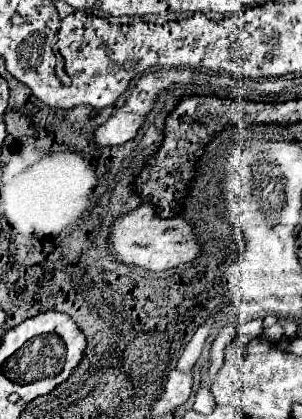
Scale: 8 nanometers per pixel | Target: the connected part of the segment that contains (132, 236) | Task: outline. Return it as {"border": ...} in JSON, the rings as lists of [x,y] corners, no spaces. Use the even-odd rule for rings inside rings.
{"border":[[[142,204],[140,208],[114,218],[108,234],[108,252],[120,264],[160,272],[190,262],[198,254],[198,242],[188,222],[182,218],[158,218],[154,206]]]}

